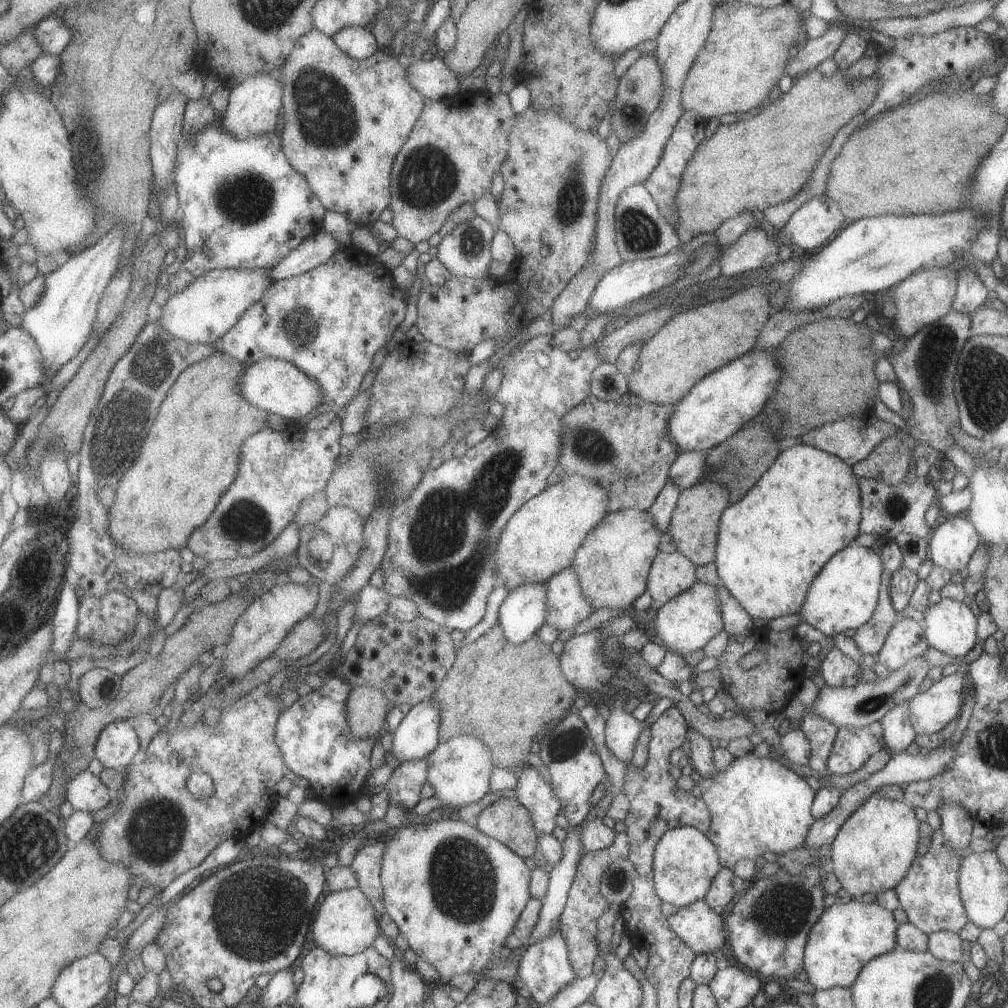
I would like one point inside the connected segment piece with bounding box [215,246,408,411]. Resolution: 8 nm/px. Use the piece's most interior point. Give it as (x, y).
(331, 322)

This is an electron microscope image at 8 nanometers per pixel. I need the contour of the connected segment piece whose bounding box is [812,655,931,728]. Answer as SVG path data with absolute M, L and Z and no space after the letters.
M922 655L908 660L902 668L891 671L890 676L878 677L876 684L863 681L854 687L839 688L825 685L819 690L817 700L812 702L812 714L832 722L838 728L864 728L874 722L882 721L888 710L917 696L921 692L920 684L927 678L929 670L931 670L930 664Z

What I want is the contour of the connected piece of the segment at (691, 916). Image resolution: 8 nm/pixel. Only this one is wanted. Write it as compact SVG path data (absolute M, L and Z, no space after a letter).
M698 900L690 906L680 908L673 916L668 916L668 927L697 956L718 953L727 942L725 923L706 900Z

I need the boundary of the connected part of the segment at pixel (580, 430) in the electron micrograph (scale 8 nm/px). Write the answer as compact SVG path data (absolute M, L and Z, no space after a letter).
M631 393L616 401L604 401L590 395L584 400L584 404L574 408L564 418L564 446L560 466L564 468L566 475L584 476L604 488L609 499L608 513L623 509L646 511L667 484L669 469L680 454L676 444L672 444L672 440L666 434L666 426L674 410L676 404L655 404Z

